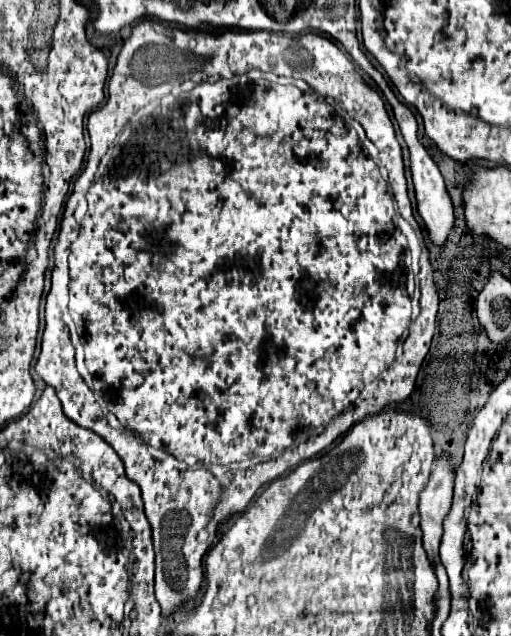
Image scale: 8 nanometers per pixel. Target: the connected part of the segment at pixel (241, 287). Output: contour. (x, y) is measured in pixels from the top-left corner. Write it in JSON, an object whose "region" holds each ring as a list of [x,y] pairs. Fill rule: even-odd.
{"region":[[[141,21],[133,27],[131,37],[125,41],[117,57],[117,65],[109,79],[109,99],[105,107],[89,115],[86,128],[93,145],[90,147],[87,164],[77,176],[70,196],[73,205],[78,205],[79,213],[84,215],[74,215],[80,225],[79,235],[69,231],[67,223],[61,221],[61,231],[55,245],[51,289],[46,297],[46,325],[35,371],[47,385],[57,391],[65,415],[77,425],[101,435],[123,459],[127,477],[141,487],[145,515],[153,531],[155,595],[161,603],[163,615],[169,615],[175,607],[193,599],[201,589],[201,561],[207,549],[213,545],[217,525],[221,521],[225,521],[233,513],[243,511],[255,497],[259,487],[275,481],[283,473],[291,471],[295,465],[315,457],[315,453],[331,445],[339,435],[349,431],[363,417],[375,415],[385,405],[409,397],[421,363],[430,351],[435,333],[439,295],[433,283],[433,267],[429,257],[420,259],[426,246],[423,235],[417,235],[421,233],[421,227],[413,217],[411,201],[407,195],[401,145],[397,143],[395,127],[385,109],[385,101],[378,91],[371,89],[363,81],[351,59],[331,39],[323,35],[285,35],[281,41],[281,33],[253,31],[205,35],[197,31],[183,31],[171,25],[167,25],[165,29],[153,21]],[[397,207],[403,215],[400,229],[396,224]],[[407,327],[411,327],[411,333],[403,343],[403,355],[397,359],[397,367],[389,365],[385,377],[377,381],[377,377],[385,369],[385,361],[389,357],[395,359],[397,341],[401,339]],[[265,353],[281,355],[275,357],[277,363],[267,363],[269,359],[265,357]],[[215,467],[221,467],[223,475],[211,471]]]}

